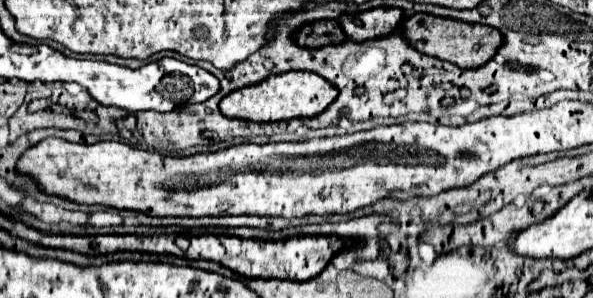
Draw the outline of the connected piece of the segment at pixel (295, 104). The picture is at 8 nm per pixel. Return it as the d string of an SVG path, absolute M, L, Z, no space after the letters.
M286 71L284 75L268 75L264 83L256 83L254 87L244 87L240 91L232 91L220 101L220 113L234 119L246 121L284 121L294 117L314 117L322 113L334 99L338 91L326 79L308 71Z

